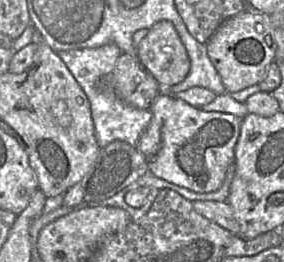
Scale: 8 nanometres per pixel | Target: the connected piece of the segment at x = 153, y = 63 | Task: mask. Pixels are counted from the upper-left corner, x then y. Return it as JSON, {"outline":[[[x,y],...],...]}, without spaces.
{"outline":[[[167,20],[155,23],[136,48],[142,67],[161,87],[182,82],[190,69],[187,51],[174,25]]]}

